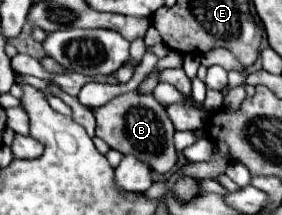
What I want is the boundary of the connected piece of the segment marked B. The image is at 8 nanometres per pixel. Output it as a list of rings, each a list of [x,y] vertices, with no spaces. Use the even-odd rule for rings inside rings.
[[[135,89],[117,95],[107,105],[95,107],[93,115],[97,119],[97,137],[101,137],[111,149],[141,159],[145,165],[151,167],[151,171],[161,175],[173,171],[173,167],[177,165],[179,153],[173,143],[175,127],[165,107],[153,97],[153,93],[139,93]]]

